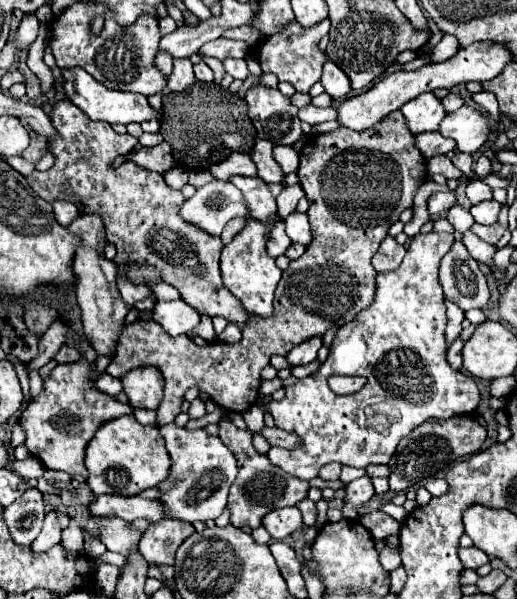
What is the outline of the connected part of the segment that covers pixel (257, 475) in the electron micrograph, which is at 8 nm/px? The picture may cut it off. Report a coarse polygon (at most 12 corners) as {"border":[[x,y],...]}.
{"border":[[218,423],[238,459],[230,523],[256,529],[278,507],[306,499],[308,481],[290,477],[252,447],[252,433]]}

